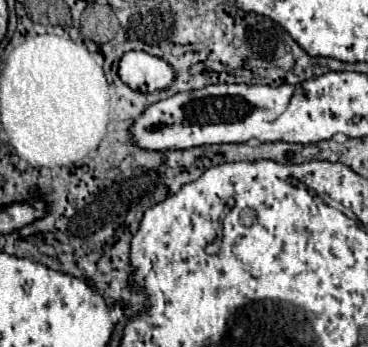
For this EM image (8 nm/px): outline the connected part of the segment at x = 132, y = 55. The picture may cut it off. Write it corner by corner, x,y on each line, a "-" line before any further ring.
129,51
121,57
119,77
135,91
153,93
167,89
175,77
175,71
159,57
147,55
143,51

